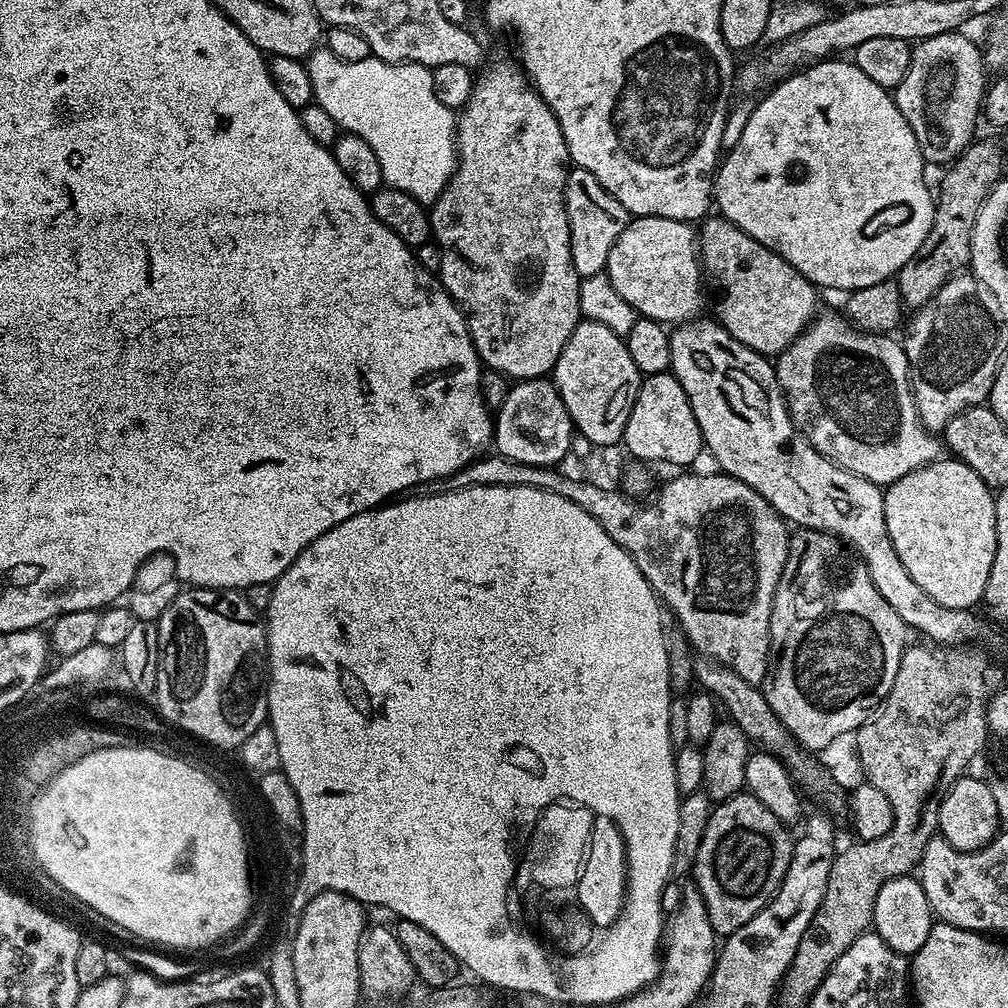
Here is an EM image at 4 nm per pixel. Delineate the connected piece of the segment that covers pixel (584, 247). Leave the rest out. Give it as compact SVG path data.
M573 167L566 178L566 190L564 191L564 205L570 222L570 252L574 258L574 268L578 270L580 277L593 276L605 271L608 267L610 250L614 250L614 242L618 242L618 234L626 230L630 214L590 174L590 170L582 170Z

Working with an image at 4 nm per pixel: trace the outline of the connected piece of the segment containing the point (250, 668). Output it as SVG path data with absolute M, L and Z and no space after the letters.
M227 588L181 590L166 606L156 625L158 630L158 682L154 707L168 724L175 722L199 733L208 746L230 750L237 741L246 742L268 719L268 629L245 593Z

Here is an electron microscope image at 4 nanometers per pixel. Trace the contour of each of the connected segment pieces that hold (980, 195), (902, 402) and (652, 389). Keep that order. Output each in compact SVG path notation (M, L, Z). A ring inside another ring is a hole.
M980 140L968 145L951 164L947 165L944 177L940 180L940 192L935 197L936 217L930 226L930 234L926 234L926 242L917 252L913 252L910 262L902 266L898 274L900 293L905 305L915 310L923 306L927 300L934 298L938 290L961 271L960 268L971 261L970 238L974 230L974 218L978 218L978 210L990 194L990 190L1002 178L1000 172L1004 168L1004 160L1000 157L1000 148L992 140Z
M832 312L826 313L825 316L824 313L817 315L816 319L804 329L804 333L787 350L775 357L776 380L780 383L780 392L788 404L788 412L792 416L793 424L796 425L797 433L811 442L814 450L818 450L827 460L832 460L838 467L845 468L850 474L854 474L858 478L866 478L875 484L887 486L898 482L898 478L918 470L922 465L932 464L941 459L945 455L946 449L941 437L929 432L920 423L920 416L916 413L916 398L908 375L908 359L904 353L903 343L899 339L891 340L893 337L888 334L861 332L851 320L843 315L840 316L835 316Z
M666 371L662 374L654 374L653 376L646 376L641 379L638 398L634 398L634 410L630 410L630 418L626 418L626 430L624 431L622 448L625 448L625 450L636 459L633 461L648 462L644 460L653 460L656 464L692 464L699 458L700 452L703 453L705 451L704 439L700 433L700 427L698 426L698 418L694 418L694 410L690 410L690 398L686 398L686 390L682 390L678 378L672 375L671 371Z

